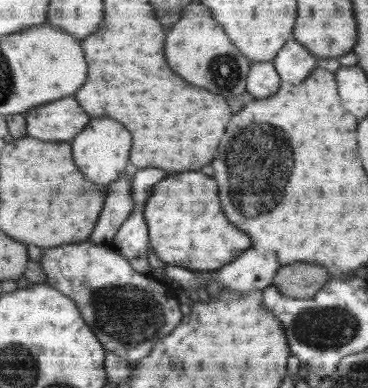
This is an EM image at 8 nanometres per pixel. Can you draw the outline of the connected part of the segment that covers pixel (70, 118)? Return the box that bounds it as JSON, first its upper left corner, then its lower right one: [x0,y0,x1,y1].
[23,95,90,142]

